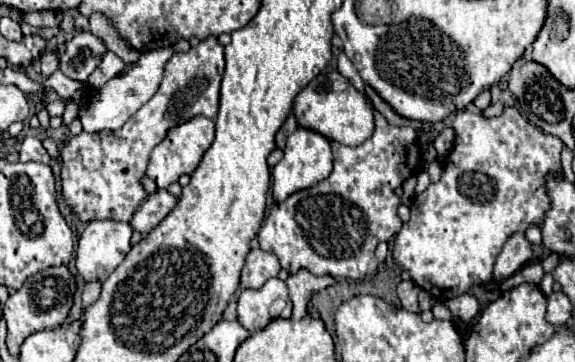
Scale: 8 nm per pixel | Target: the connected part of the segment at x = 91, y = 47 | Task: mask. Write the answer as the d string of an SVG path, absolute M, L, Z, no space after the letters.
M89 31L77 33L71 41L67 41L65 53L59 57L59 69L75 81L87 81L87 77L99 65L103 53L105 45L99 37L91 35Z

